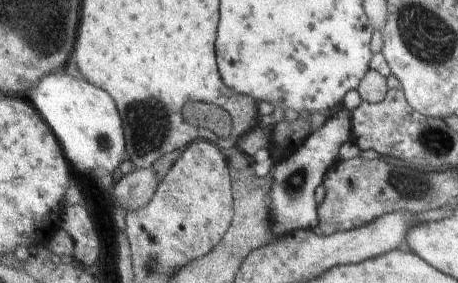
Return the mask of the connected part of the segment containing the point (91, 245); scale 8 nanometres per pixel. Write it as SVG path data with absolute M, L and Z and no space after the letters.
M66 205L62 215L62 222L59 225L66 230L76 244L73 257L83 264L94 265L100 259L100 239L96 235L96 229L92 225L89 209L83 205Z

